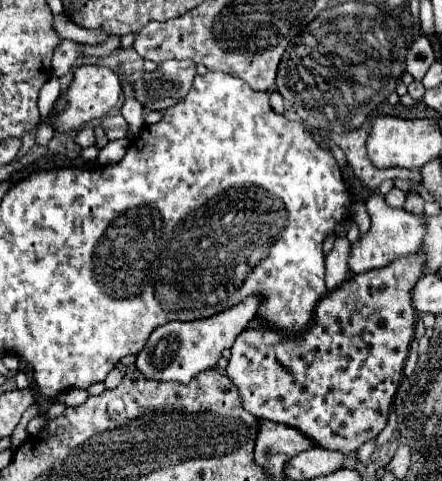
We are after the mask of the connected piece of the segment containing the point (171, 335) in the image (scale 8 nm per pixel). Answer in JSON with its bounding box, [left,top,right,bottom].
[135,297,259,383]

